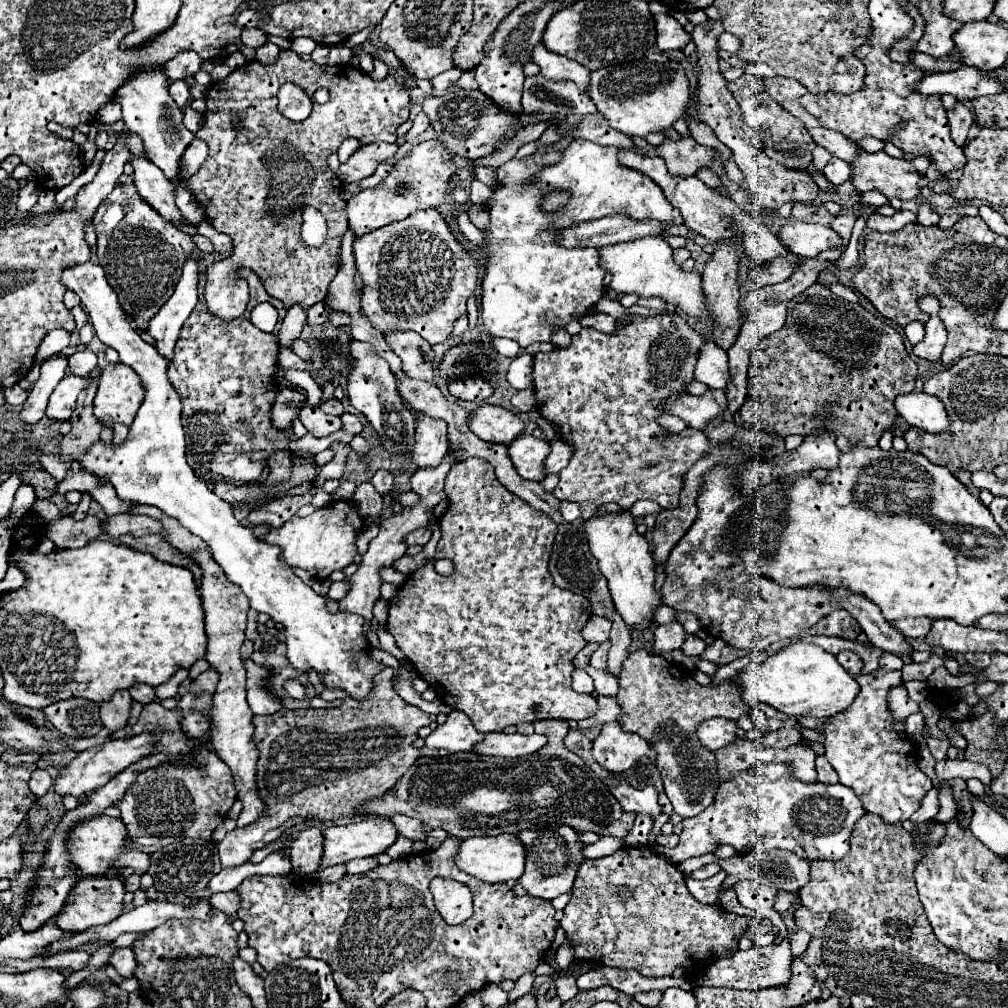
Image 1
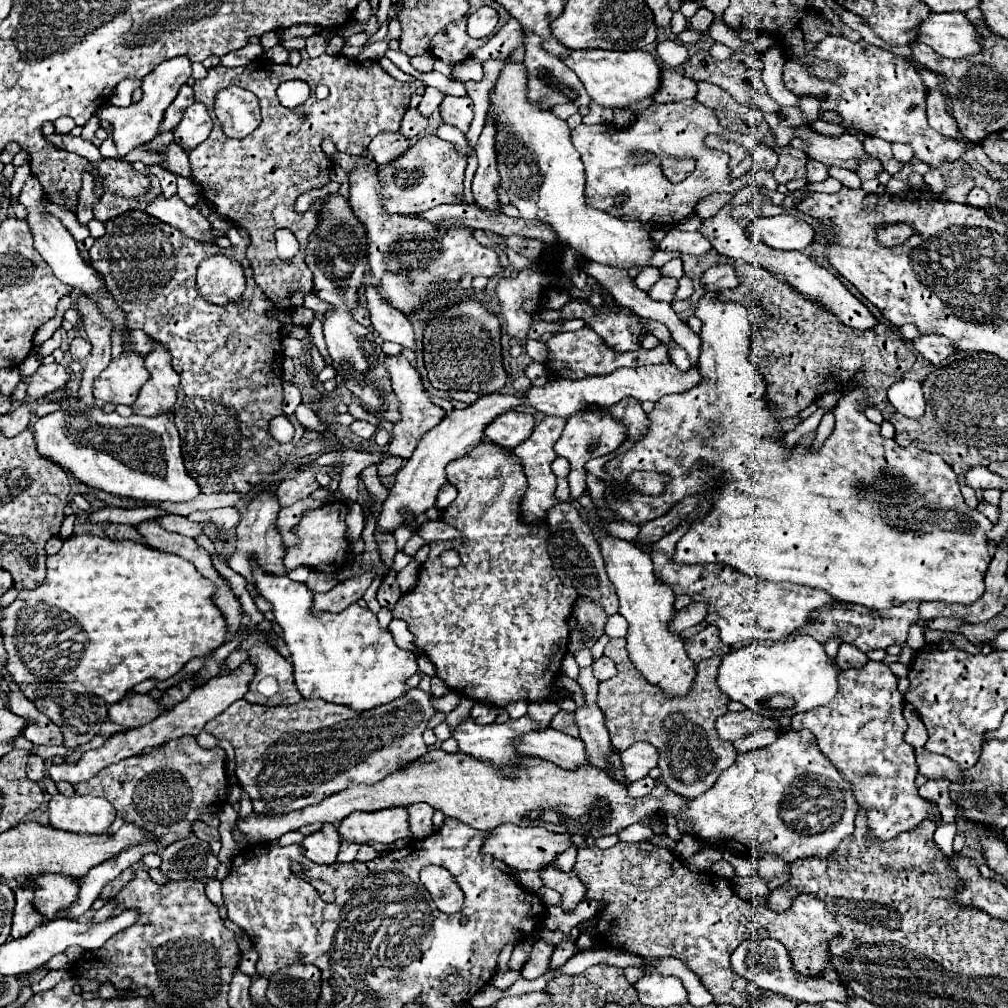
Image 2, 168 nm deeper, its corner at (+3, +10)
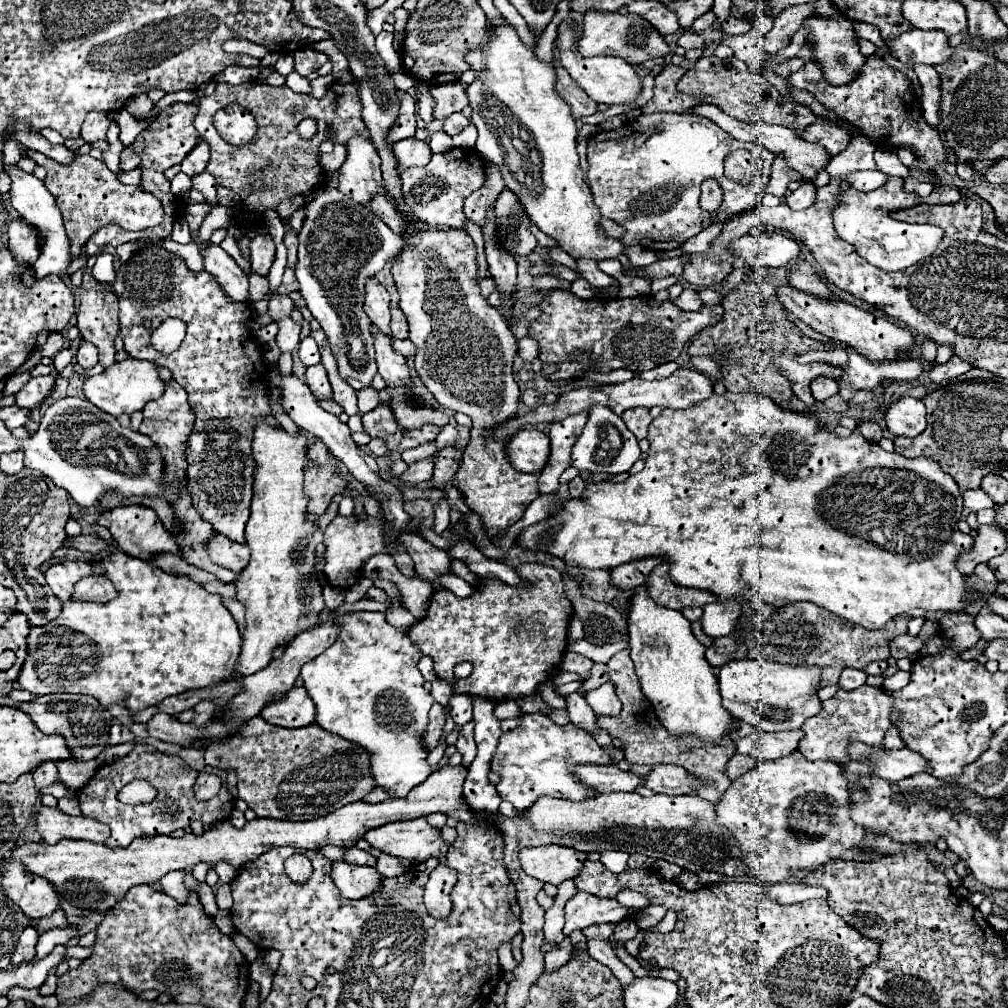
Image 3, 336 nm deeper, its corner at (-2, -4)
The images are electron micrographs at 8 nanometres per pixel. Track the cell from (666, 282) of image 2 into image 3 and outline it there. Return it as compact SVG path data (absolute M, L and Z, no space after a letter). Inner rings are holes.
M684 289L682 295L680 295L678 299L674 299L672 303L674 303L680 311L698 311L698 309L702 307L702 301L698 299L696 291L692 291L692 289Z

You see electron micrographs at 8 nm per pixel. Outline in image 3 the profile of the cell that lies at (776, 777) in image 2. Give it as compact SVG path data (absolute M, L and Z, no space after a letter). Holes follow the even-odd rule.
M794 751L786 757L758 763L752 771L732 781L716 805L716 821L734 835L750 877L756 881L804 879L808 871L856 853L866 837L868 831L850 817L848 795L840 765L832 761L812 763L800 751ZM810 821L814 827L810 827Z

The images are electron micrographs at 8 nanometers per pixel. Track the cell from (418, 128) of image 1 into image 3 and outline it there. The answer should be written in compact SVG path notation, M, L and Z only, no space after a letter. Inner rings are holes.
M444 83L440 87L430 87L434 99L434 119L446 119L448 115L462 111L468 103L462 83Z

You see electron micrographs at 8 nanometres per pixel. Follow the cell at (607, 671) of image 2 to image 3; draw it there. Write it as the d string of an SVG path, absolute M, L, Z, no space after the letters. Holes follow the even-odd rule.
M610 681L594 691L588 691L584 697L596 715L618 715L622 709L622 703L616 695L616 687L612 687Z

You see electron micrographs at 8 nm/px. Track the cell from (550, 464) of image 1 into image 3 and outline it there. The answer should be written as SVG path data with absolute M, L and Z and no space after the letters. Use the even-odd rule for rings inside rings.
M594 405L592 407L588 423L586 423L580 439L574 443L574 447L570 451L572 467L576 467L578 471L610 473L610 475L626 473L638 461L638 457L640 457L638 439L630 433L630 429L622 421L622 417L618 417L616 413L612 413L604 405Z

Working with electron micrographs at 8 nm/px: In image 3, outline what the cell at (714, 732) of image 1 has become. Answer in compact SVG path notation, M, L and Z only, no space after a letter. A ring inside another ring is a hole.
M800 729L796 731L782 731L782 733L752 733L748 737L736 739L736 753L752 755L758 763L772 761L784 755L790 755L790 751L796 751L798 741L804 733Z

